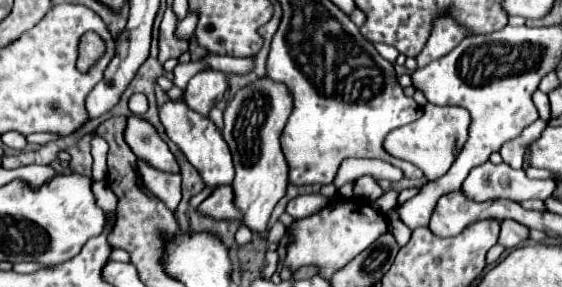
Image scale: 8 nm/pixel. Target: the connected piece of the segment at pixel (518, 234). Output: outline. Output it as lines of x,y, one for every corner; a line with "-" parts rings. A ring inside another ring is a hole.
504,219
502,221
502,231
500,231
500,237
498,237
498,243
504,247
504,249
514,249
522,243
526,243
530,239
530,231
528,227
512,221
512,219

